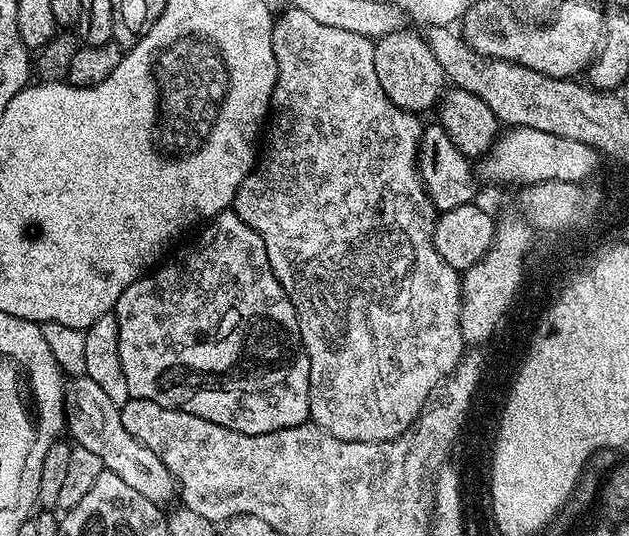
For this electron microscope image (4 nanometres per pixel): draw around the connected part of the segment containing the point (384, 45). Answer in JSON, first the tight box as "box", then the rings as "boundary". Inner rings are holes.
{"box":[375,29,447,113],"boundary":[[[402,29],[384,35],[375,43],[375,73],[379,73],[379,85],[383,85],[383,93],[399,109],[410,113],[422,113],[436,108],[447,87],[447,78],[440,68],[425,39],[424,34],[417,35],[410,29]]]}

